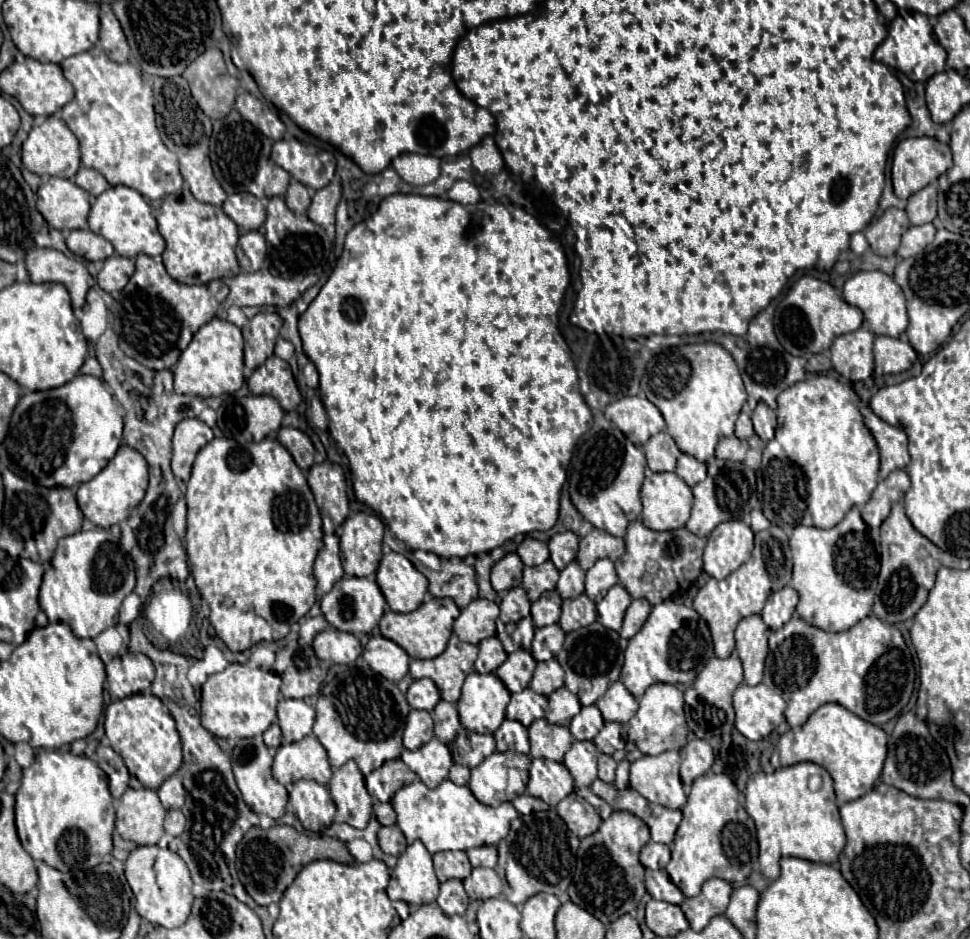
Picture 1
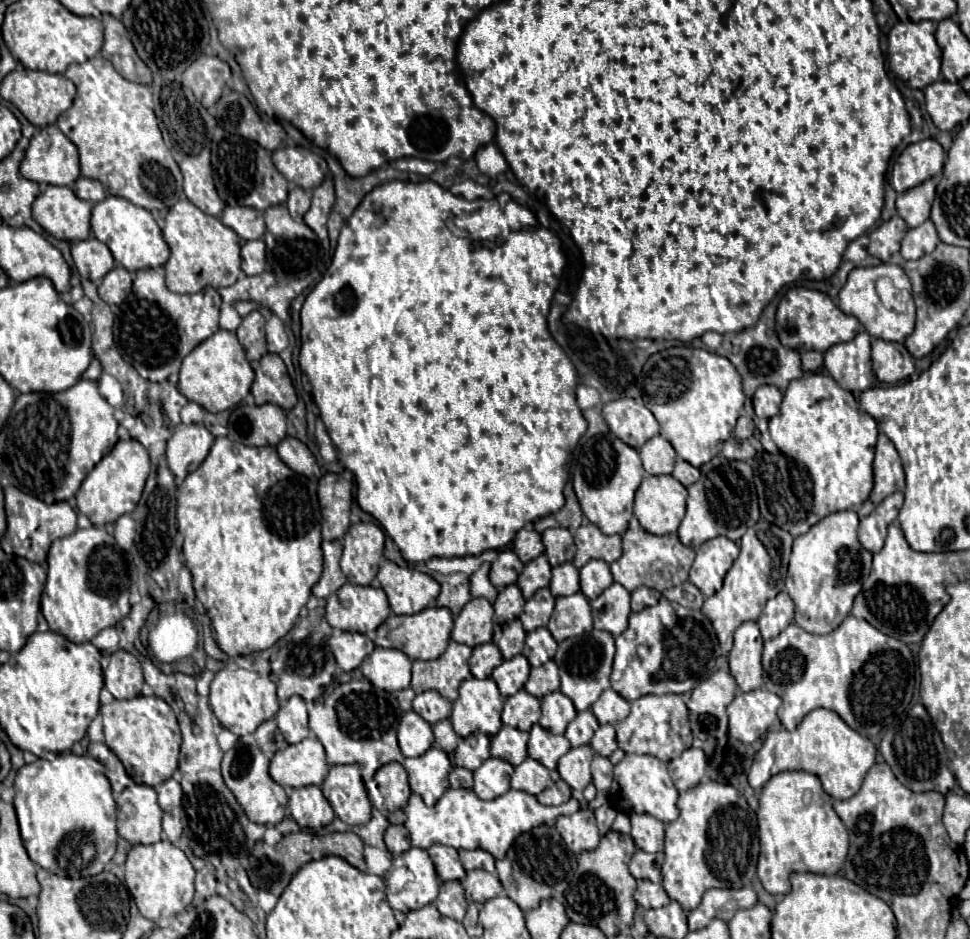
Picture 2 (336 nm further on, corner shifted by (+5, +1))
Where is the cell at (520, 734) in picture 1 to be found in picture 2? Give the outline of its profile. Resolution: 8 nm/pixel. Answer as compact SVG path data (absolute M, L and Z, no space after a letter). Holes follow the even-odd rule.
M503 725L497 735L491 737L491 757L499 757L509 761L511 765L519 765L527 759L527 739L525 731Z

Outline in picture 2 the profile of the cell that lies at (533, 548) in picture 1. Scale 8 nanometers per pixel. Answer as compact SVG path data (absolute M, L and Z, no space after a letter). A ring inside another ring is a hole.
M521 529L513 541L513 551L517 553L517 557L523 563L529 563L533 559L537 559L545 547L541 541L541 535L537 531L529 531L529 529Z

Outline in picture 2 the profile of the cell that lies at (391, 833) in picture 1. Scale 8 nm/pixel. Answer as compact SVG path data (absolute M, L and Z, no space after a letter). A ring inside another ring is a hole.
M389 825L385 831L385 845L391 855L399 855L411 847L409 833L403 825Z

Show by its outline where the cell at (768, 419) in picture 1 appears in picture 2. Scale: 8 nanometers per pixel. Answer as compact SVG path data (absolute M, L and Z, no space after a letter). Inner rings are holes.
M759 387L753 395L753 409L759 419L771 419L779 413L783 393L777 387Z

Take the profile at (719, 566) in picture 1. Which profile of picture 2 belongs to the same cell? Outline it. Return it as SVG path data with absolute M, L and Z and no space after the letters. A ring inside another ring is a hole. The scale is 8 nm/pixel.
M715 537L705 541L693 561L689 581L701 589L703 595L713 595L721 589L723 577L739 555L739 547L729 537Z

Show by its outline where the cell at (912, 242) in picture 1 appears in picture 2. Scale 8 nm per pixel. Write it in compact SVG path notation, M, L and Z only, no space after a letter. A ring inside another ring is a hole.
M925 221L923 225L909 229L901 241L901 255L905 259L919 259L921 255L933 251L933 247L939 243L937 229L933 221Z

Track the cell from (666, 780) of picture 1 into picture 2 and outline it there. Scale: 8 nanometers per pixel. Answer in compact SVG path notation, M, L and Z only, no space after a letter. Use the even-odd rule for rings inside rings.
M625 753L623 761L615 765L615 779L609 789L609 799L619 811L628 815L649 813L663 823L669 823L679 817L679 809L675 805L677 803L677 789L673 785L671 775L669 775L667 763L653 757L653 755Z

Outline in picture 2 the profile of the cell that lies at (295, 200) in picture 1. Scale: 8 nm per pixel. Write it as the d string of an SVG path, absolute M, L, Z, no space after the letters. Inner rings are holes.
M291 187L287 207L289 207L289 213L293 215L293 219L301 221L301 217L303 217L305 211L309 209L309 205L311 205L311 201L309 201L307 193L305 193L301 187Z

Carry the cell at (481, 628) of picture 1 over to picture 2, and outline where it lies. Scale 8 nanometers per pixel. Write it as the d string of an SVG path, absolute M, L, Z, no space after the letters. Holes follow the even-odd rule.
M471 599L455 617L451 639L477 647L493 639L493 605L487 599Z

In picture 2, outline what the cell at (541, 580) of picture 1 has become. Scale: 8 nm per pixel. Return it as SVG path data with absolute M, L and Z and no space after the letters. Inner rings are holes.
M541 555L541 557L529 561L529 563L523 567L523 571L521 571L519 579L517 579L517 585L521 587L523 597L529 599L535 591L547 587L549 581L551 581L551 565L549 565L549 561L545 559L545 555Z

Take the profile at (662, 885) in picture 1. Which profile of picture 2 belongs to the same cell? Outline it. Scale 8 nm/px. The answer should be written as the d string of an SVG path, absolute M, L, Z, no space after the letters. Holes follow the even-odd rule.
M643 879L637 883L635 901L645 909L653 909L653 907L663 907L671 899L661 883L651 883L649 879Z

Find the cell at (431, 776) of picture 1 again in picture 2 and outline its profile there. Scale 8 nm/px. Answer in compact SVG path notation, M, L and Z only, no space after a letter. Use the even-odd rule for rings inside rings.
M431 747L419 757L405 759L403 767L409 773L411 791L419 793L427 807L433 807L449 787L447 775L451 771L451 761L439 747Z

